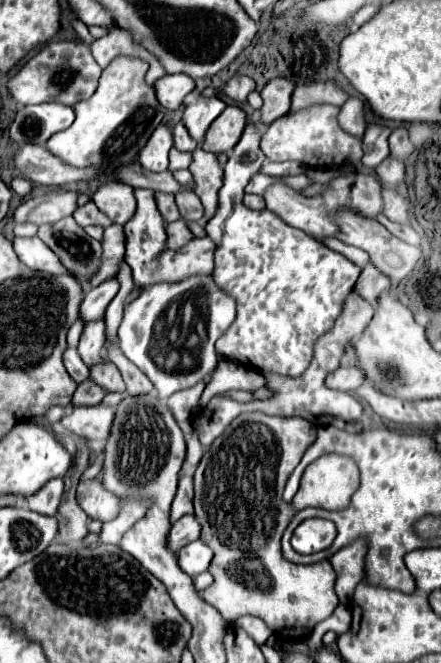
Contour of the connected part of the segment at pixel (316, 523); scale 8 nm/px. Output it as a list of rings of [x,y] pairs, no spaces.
[[[307,519],[303,521],[293,537],[291,537],[291,545],[297,553],[317,553],[317,551],[323,551],[325,547],[329,547],[335,539],[337,531],[335,531],[335,525],[327,519]]]

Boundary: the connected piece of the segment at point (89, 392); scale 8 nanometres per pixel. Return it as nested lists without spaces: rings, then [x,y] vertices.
[[[87,379],[85,383],[81,383],[77,387],[77,391],[73,395],[73,403],[75,405],[99,405],[105,395],[107,395],[107,391],[103,387],[97,387],[97,383]]]

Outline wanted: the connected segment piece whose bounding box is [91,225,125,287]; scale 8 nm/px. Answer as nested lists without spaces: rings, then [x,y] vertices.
[[[111,225],[105,229],[103,235],[103,263],[97,271],[97,275],[91,279],[91,287],[103,283],[105,279],[117,275],[119,271],[119,261],[125,255],[125,235],[121,225]]]

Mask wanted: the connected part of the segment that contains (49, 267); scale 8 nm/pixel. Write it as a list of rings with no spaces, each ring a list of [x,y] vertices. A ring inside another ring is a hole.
[[[15,237],[13,249],[23,265],[45,273],[67,273],[57,255],[39,237]]]

